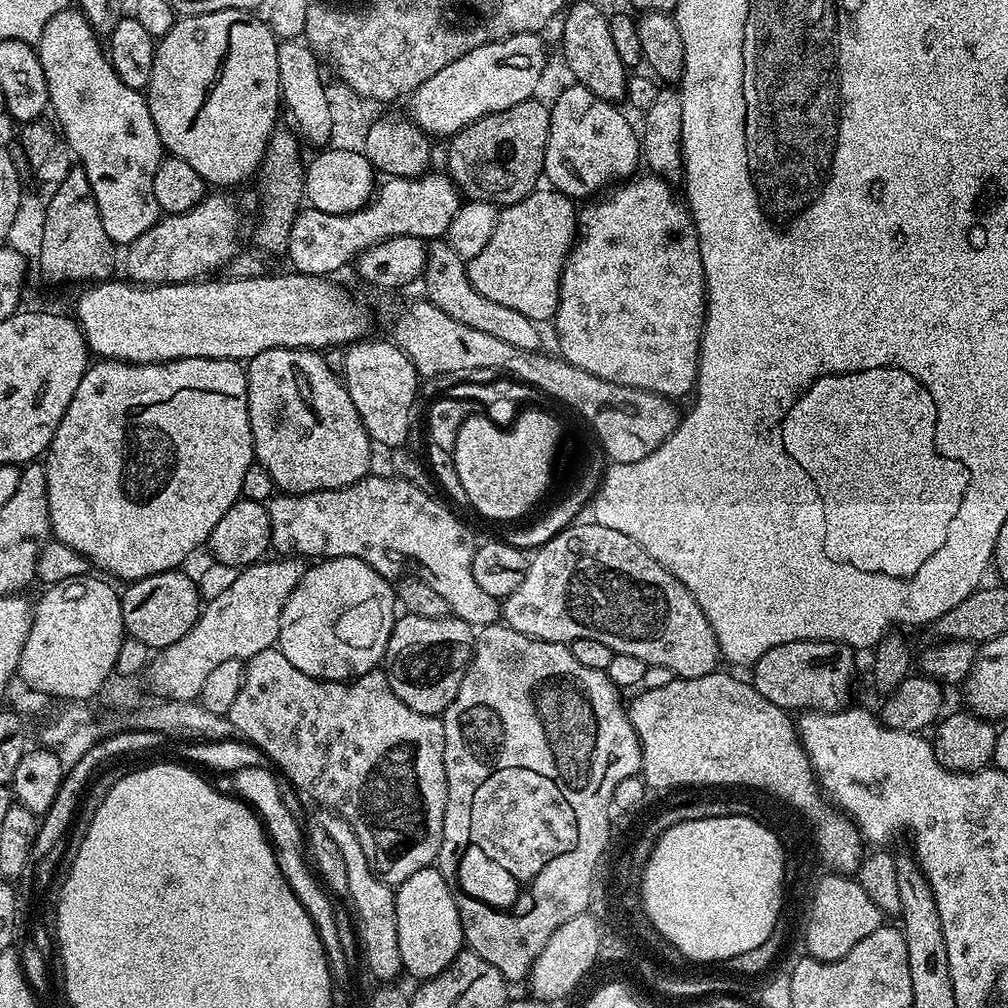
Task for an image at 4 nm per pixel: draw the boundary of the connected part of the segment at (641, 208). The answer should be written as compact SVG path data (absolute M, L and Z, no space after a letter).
M637 175L629 179L621 188L613 190L609 196L601 195L593 199L585 208L578 212L578 239L568 253L564 262L564 269L560 275L560 301L556 307L554 325L556 336L560 339L559 355L569 360L578 370L586 370L603 380L615 384L629 384L635 388L649 388L651 392L669 398L681 398L693 391L696 386L696 375L700 365L700 339L704 333L704 310L706 307L706 289L704 286L704 267L700 253L700 239L696 233L696 223L692 221L692 213L683 203L676 201L676 192L671 188L669 181L662 175Z

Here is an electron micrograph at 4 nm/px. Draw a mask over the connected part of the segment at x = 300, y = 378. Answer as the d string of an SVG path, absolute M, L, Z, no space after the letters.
M271 348L247 361L246 371L248 373L248 417L250 418L254 456L258 463L272 476L273 485L281 493L299 494L301 492L321 492L335 488L348 488L369 475L371 468L368 467L372 464L372 451L374 451L373 442L360 420L358 410L354 410L354 402L350 402L350 394L348 389L344 387L343 379L334 370L330 370L330 366L319 351L306 348Z

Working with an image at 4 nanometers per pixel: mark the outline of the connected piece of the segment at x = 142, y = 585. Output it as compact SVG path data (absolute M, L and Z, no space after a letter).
M184 570L159 572L141 580L133 580L128 589L120 592L122 622L127 635L146 642L146 646L159 650L178 642L192 629L202 611L202 599L197 588L197 581L188 577Z

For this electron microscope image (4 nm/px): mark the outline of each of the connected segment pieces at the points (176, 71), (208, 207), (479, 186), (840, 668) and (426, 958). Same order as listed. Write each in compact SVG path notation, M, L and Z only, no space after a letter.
M218 10L207 12L197 16L180 16L165 36L159 37L154 54L154 66L150 74L150 82L146 89L146 99L150 118L154 118L154 126L158 130L158 138L164 146L167 155L182 158L182 162L190 162L194 170L204 179L205 185L217 184L217 189L228 190L231 184L240 184L248 175L255 173L264 161L264 151L268 145L268 139L272 137L272 131L278 127L276 115L282 112L280 98L280 83L278 82L278 39L268 26L267 19L256 17L255 11L243 12L242 10Z
M228 194L216 195L220 196L205 195L198 206L180 215L161 217L155 226L127 245L126 256L122 258L127 279L148 286L187 283L228 266L242 248L240 212Z
M533 98L510 106L510 110L492 112L468 124L447 141L449 162L446 169L456 187L468 200L481 200L497 206L507 206L526 198L537 187L536 179L541 179L544 170L546 142L550 134L550 108Z
M799 640L774 646L751 665L750 683L774 706L785 710L837 712L852 696L852 675L856 672L853 649L833 640Z
M439 867L423 868L406 878L395 889L398 914L398 950L405 973L423 982L442 974L465 947L458 906L442 878Z

